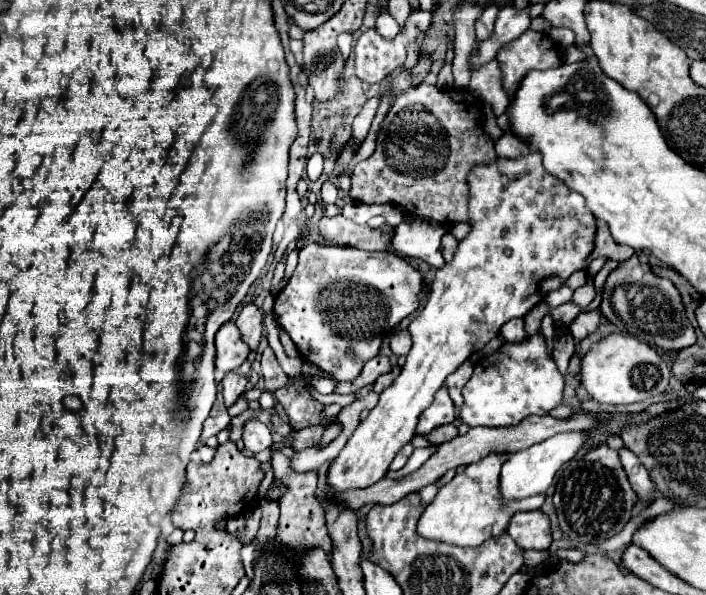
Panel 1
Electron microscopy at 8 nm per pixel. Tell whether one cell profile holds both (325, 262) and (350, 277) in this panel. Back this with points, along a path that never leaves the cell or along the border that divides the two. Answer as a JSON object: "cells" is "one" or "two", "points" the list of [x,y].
{"cells":"one","points":[[338,277]]}

